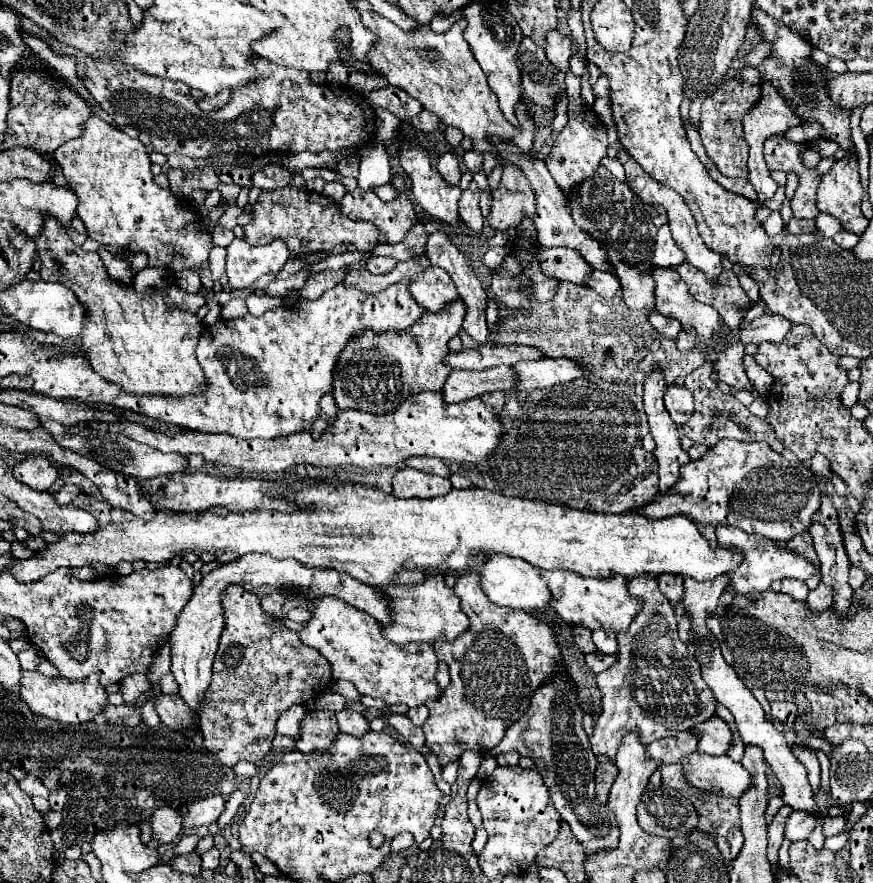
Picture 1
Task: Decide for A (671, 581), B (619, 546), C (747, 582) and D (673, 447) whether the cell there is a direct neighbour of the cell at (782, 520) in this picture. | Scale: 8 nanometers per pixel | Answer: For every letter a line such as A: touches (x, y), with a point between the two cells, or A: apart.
A: apart
B: touches (665, 516)
C: touches (746, 532)
D: touches (678, 479)

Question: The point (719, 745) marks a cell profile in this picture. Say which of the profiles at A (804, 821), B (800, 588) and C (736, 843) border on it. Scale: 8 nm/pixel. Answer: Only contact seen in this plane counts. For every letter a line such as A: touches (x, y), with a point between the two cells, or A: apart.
A: apart
B: apart
C: apart

